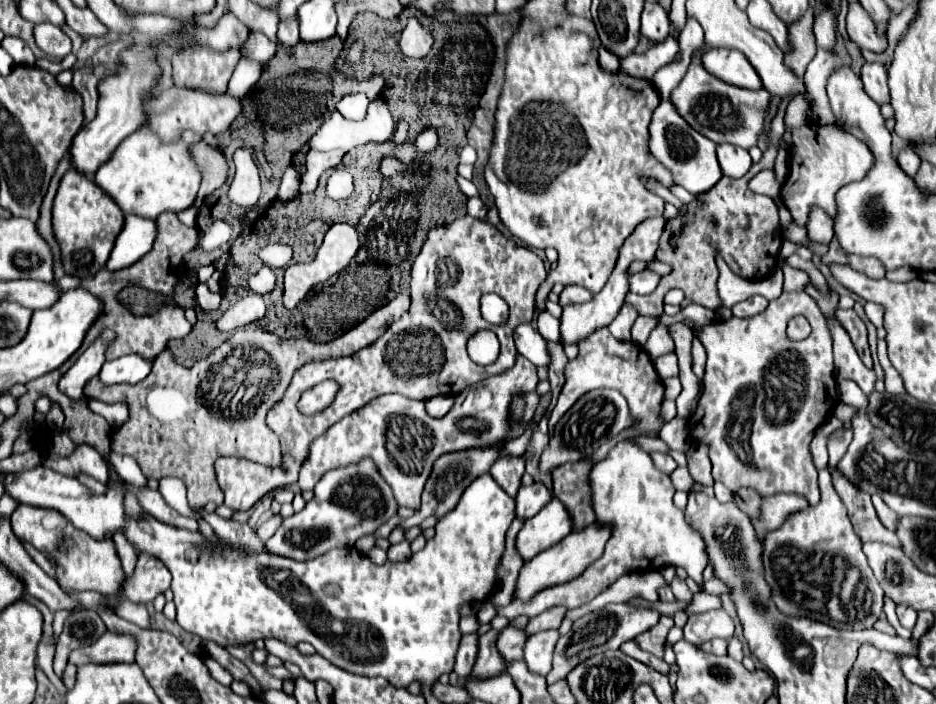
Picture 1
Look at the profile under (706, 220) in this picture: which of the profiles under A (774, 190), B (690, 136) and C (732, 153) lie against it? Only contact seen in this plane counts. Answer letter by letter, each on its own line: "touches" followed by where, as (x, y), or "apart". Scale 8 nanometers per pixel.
A: touches (759, 193)
B: touches (711, 187)
C: touches (739, 177)

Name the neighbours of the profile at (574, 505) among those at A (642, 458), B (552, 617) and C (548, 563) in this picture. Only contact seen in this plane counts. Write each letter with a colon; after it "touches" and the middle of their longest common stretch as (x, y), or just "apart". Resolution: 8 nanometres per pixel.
A: touches (591, 493)
B: apart
C: touches (583, 527)

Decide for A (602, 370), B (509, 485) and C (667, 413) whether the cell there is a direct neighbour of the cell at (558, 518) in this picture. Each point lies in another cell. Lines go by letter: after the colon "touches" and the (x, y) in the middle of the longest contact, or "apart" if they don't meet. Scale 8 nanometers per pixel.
A: apart
B: apart
C: apart

